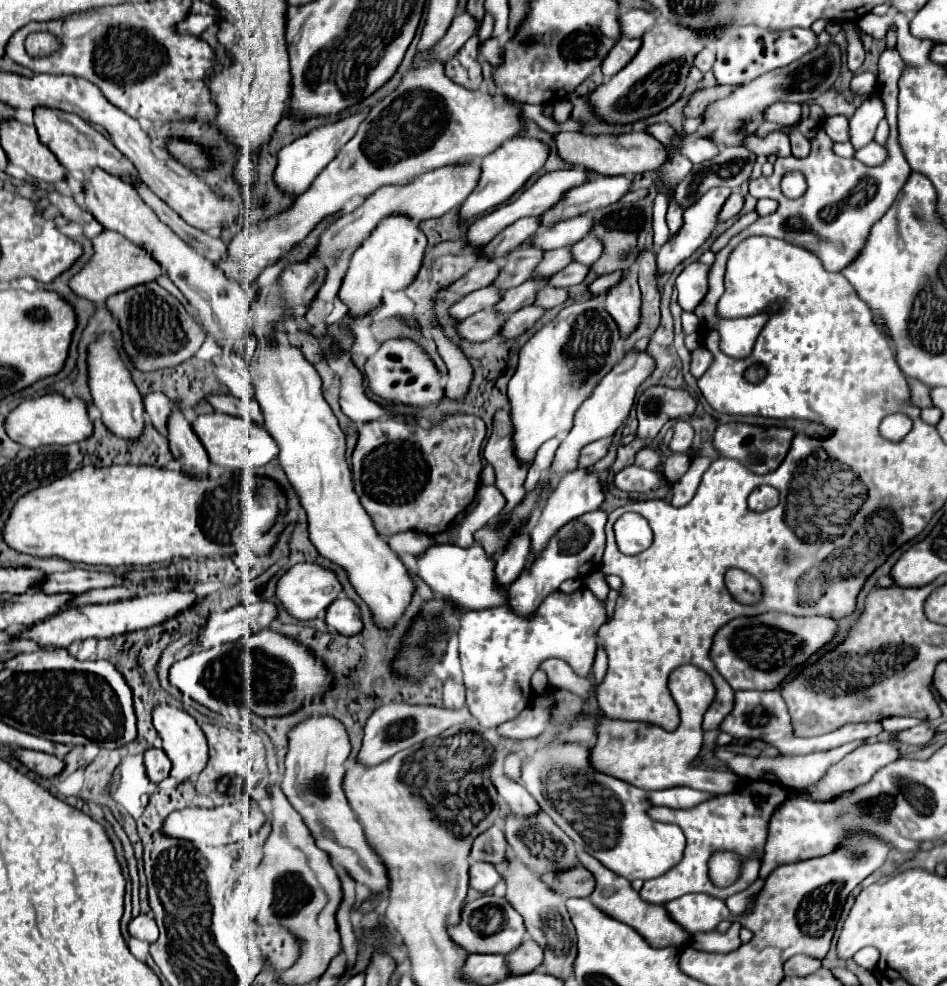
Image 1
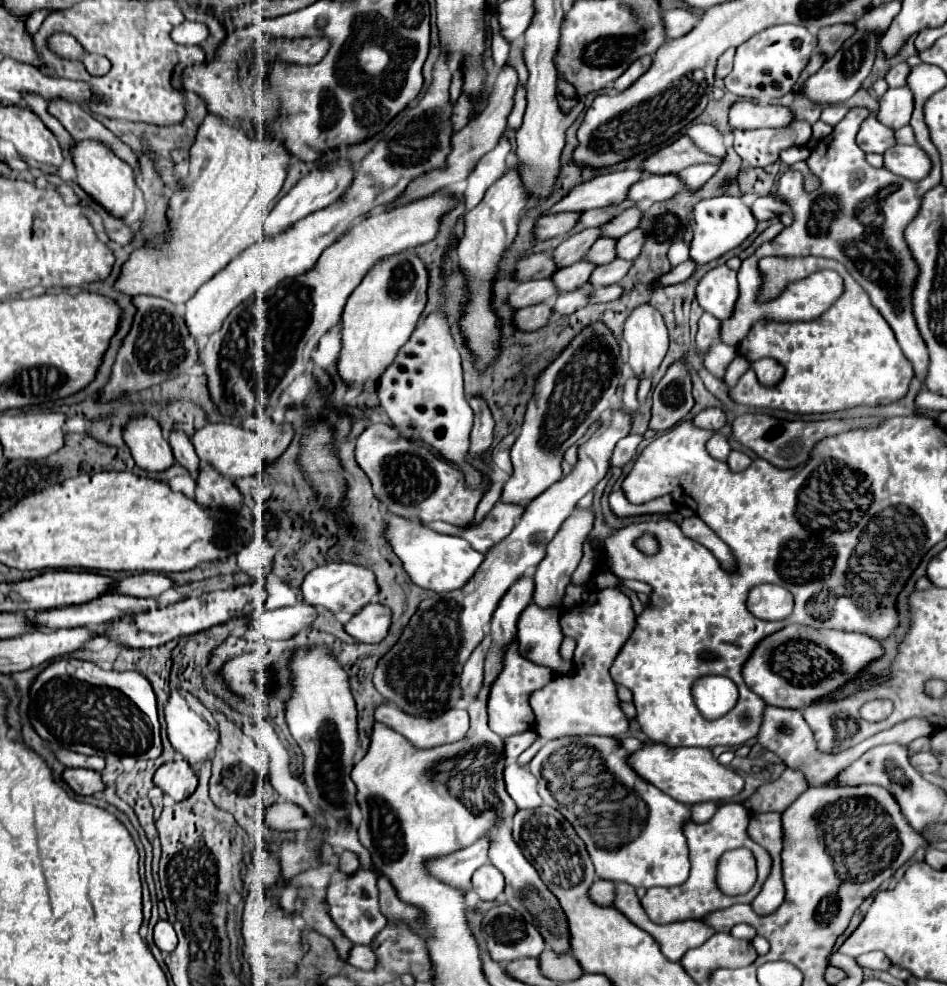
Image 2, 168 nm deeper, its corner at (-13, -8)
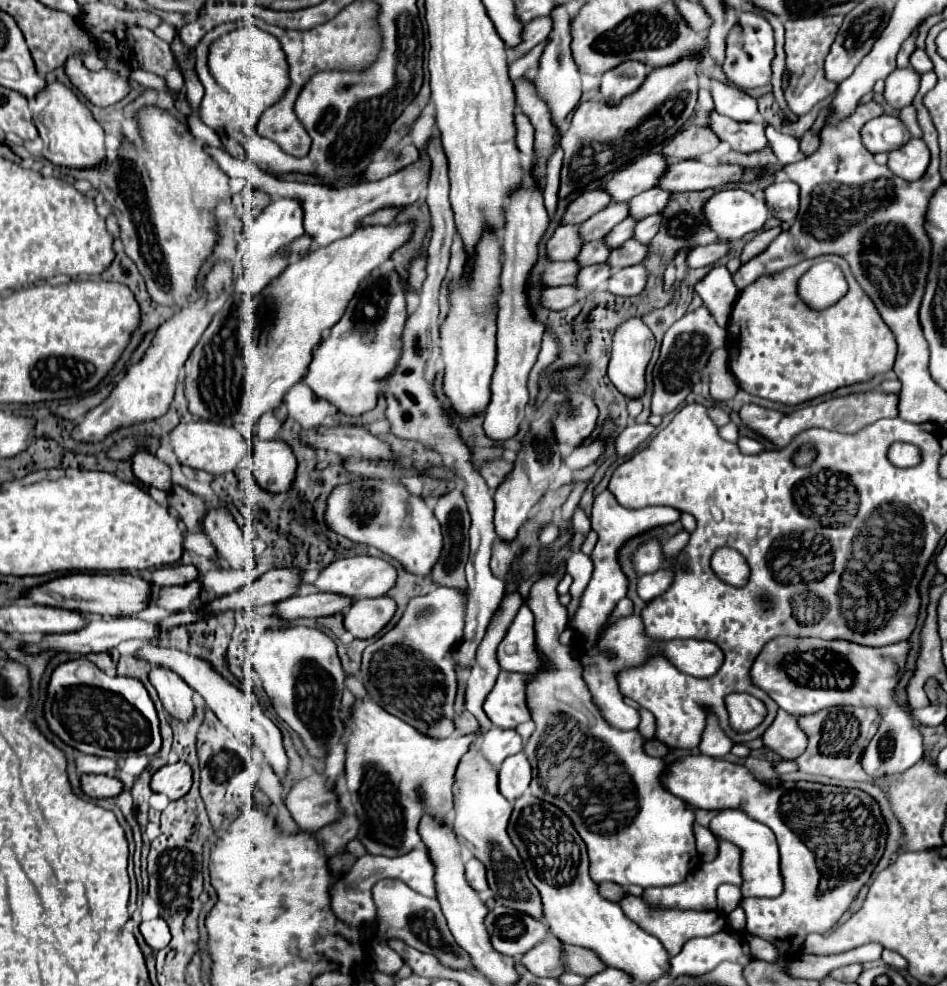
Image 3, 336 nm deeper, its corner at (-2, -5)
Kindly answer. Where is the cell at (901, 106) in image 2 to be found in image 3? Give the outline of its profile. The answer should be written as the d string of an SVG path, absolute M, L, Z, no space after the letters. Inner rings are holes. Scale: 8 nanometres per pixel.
M896 68L888 78L886 78L886 90L884 98L890 106L894 108L904 108L912 104L914 94L918 92L920 86L920 74L914 68Z

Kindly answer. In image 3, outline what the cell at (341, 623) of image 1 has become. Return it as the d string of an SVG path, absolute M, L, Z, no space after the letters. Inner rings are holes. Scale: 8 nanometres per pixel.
M388 596L356 600L344 614L344 626L354 638L372 638L392 620L394 612L396 602Z

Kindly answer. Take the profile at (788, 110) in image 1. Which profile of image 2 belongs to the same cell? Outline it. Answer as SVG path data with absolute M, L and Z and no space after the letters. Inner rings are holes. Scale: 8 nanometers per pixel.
M739 101L729 111L731 129L759 129L759 127L787 127L795 121L795 113L783 105L757 105Z

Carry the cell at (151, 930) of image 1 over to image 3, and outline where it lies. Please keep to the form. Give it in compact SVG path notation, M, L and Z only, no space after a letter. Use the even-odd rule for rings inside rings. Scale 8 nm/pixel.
M154 918L154 920L148 920L148 922L142 922L140 924L140 932L146 940L146 944L156 952L156 950L162 950L164 946L168 946L170 942L170 928L166 924L164 918Z

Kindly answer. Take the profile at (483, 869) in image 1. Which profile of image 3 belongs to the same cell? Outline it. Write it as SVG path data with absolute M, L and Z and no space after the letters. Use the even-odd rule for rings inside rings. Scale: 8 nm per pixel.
M470 858L466 862L466 878L468 882L474 886L474 890L482 892L488 890L488 882L486 882L486 866L482 862L478 862L478 858Z

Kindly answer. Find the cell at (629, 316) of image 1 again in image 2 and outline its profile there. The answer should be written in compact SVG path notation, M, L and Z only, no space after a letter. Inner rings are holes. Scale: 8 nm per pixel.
M649 303L635 307L625 321L623 339L629 345L627 363L631 365L633 373L639 379L651 377L669 347L667 329L657 309L653 309Z

